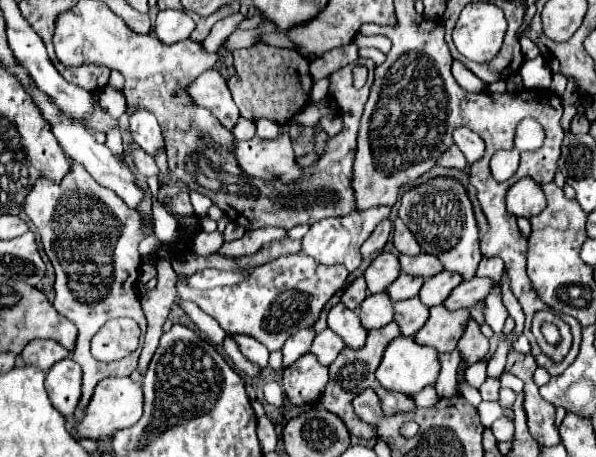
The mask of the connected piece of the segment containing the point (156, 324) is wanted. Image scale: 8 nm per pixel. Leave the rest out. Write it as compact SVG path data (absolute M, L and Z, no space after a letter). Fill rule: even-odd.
M157 259L157 287L151 289L147 295L141 297L141 305L143 305L143 311L145 311L145 317L147 317L147 333L145 333L145 343L143 343L143 351L141 351L141 357L139 357L139 371L143 373L145 367L149 365L157 345L159 345L159 339L161 339L161 333L163 333L163 323L167 319L167 313L171 309L171 305L175 303L175 271L171 267L171 261L169 259Z

